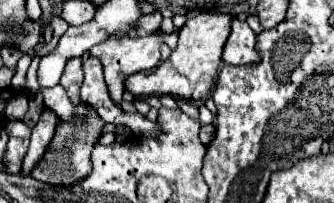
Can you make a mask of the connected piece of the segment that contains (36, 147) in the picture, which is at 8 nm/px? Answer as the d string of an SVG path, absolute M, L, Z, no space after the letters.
M44 108L44 110L42 110L42 114L40 114L38 124L34 126L32 136L30 136L30 148L28 148L26 158L24 158L22 174L30 174L30 172L32 172L34 164L38 162L38 158L40 158L40 154L44 152L46 144L48 144L48 142L50 142L50 138L54 136L56 124L58 124L58 116L56 116L50 108Z

